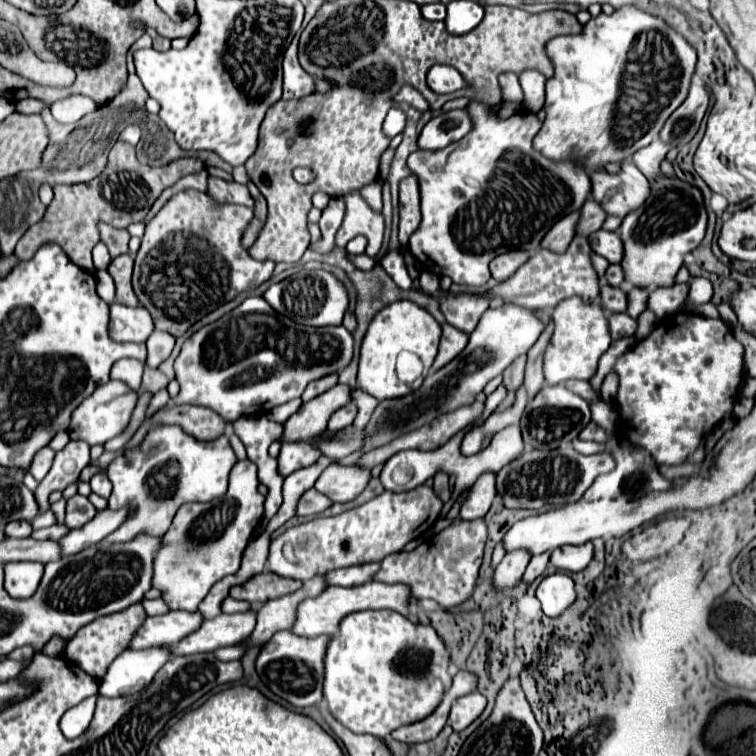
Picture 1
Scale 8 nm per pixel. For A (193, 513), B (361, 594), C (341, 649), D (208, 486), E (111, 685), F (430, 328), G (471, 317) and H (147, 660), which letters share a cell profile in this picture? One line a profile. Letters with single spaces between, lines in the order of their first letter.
A
B
C
D
E H
F
G

